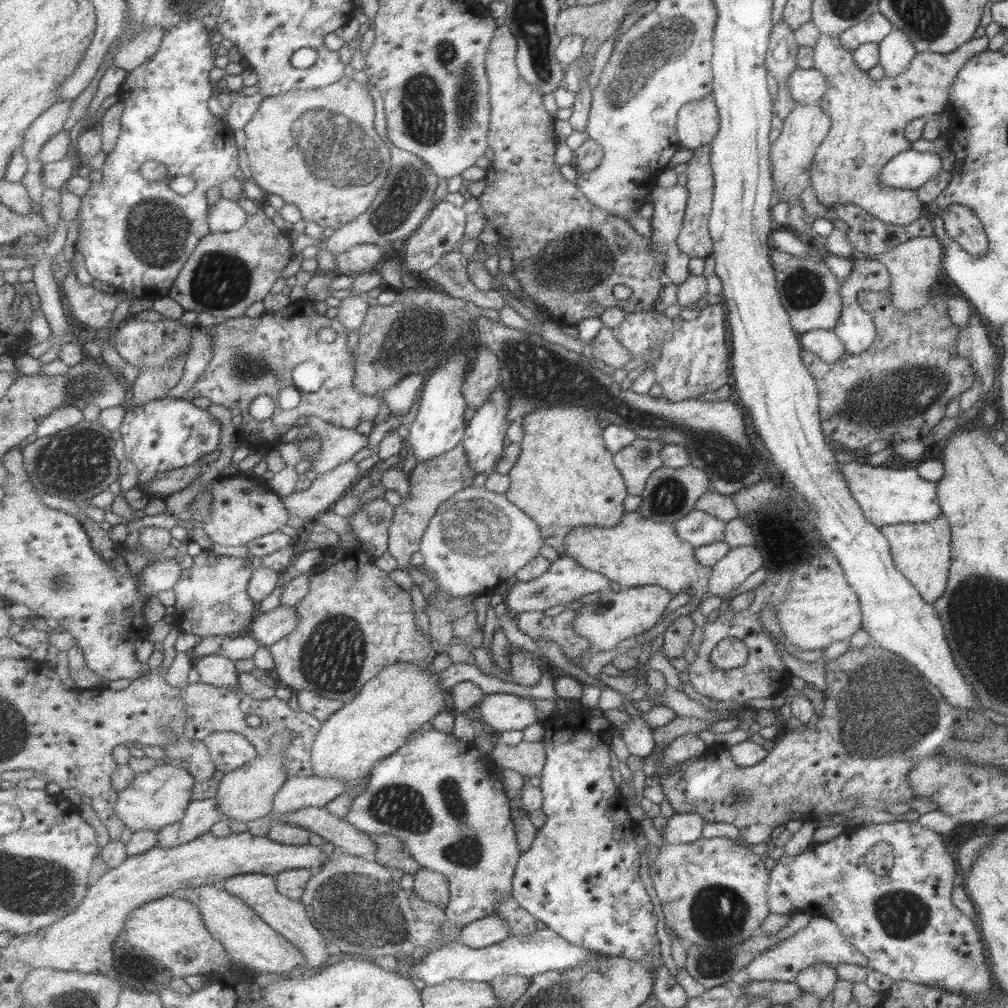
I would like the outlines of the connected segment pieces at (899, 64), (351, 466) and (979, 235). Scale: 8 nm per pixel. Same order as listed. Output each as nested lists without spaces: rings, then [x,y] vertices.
[[[894,28],[877,44],[877,47],[878,66],[883,69],[884,77],[889,78],[899,77],[916,54],[905,34]]]
[[[350,460],[326,474],[319,474],[307,490],[292,493],[282,500],[291,517],[305,519],[311,524],[350,492],[363,474],[357,462]]]
[[[950,204],[940,215],[945,233],[961,246],[961,249],[973,256],[985,254],[988,244],[983,226],[967,206]]]

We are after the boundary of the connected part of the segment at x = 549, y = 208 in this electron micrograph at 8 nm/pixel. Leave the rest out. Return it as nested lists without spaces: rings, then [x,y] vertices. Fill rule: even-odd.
[[[507,24],[499,27],[487,57],[492,104],[489,140],[494,159],[487,168],[487,188],[479,197],[481,212],[485,212],[502,238],[508,237],[515,269],[513,275],[523,292],[543,307],[550,319],[561,325],[577,325],[585,318],[597,318],[612,306],[627,313],[652,310],[663,289],[659,282],[663,269],[649,253],[650,239],[638,234],[626,219],[595,206],[577,182],[563,178],[560,166],[555,163],[558,147],[558,134],[553,130],[555,119],[545,110],[543,94],[519,73],[518,50],[518,38],[510,27]],[[615,284],[627,286],[631,296],[627,300],[615,300]],[[589,300],[595,302],[595,307],[589,309]]]

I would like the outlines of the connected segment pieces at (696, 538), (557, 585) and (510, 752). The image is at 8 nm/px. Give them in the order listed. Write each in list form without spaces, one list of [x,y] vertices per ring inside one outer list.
[[[693,510],[672,524],[679,540],[689,543],[694,548],[724,539],[726,523],[705,512]]]
[[[560,556],[539,578],[527,582],[515,582],[504,595],[504,602],[508,612],[519,616],[525,612],[544,611],[559,604],[568,606],[579,598],[587,599],[591,593],[605,590],[609,584],[610,580],[606,576],[579,565],[571,557]]]
[[[503,742],[495,744],[492,757],[501,771],[511,770],[526,777],[541,777],[546,766],[546,746],[544,742],[520,742],[509,745]]]

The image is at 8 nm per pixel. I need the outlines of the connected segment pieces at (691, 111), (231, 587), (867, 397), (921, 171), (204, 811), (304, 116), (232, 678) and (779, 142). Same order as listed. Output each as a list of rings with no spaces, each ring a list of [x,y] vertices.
[[[712,93],[706,94],[699,102],[684,104],[676,114],[676,136],[680,147],[695,151],[703,145],[710,145],[718,131],[718,110]]]
[[[203,549],[194,565],[183,571],[174,586],[177,602],[171,610],[176,627],[183,632],[207,637],[239,637],[251,631],[257,602],[250,597],[250,580],[255,572],[253,560],[245,557],[217,556]]]
[[[889,288],[877,293],[863,290],[856,294],[858,306],[872,318],[876,328],[873,342],[861,355],[843,351],[839,360],[824,363],[815,354],[801,350],[802,363],[818,390],[818,415],[823,438],[853,452],[857,463],[867,462],[869,452],[864,447],[872,440],[885,440],[893,448],[903,440],[918,440],[924,446],[928,445],[932,428],[945,418],[943,413],[947,402],[967,390],[975,378],[969,360],[954,351],[959,328],[946,313],[944,296],[931,294],[923,306],[905,313],[891,304],[890,294]]]
[[[905,150],[895,154],[879,169],[876,180],[881,186],[913,190],[919,188],[931,175],[937,174],[941,170],[940,166],[941,161],[936,154]]]
[[[214,798],[195,800],[189,805],[181,822],[166,826],[158,832],[157,845],[171,848],[187,844],[209,832],[215,822],[223,819],[229,820],[228,816],[218,809]]]
[[[344,77],[341,81],[321,89],[312,89],[307,91],[295,90],[281,95],[271,95],[259,105],[254,117],[247,123],[243,129],[246,134],[245,152],[248,154],[248,164],[252,172],[251,180],[255,182],[263,191],[269,194],[278,194],[285,199],[287,204],[294,204],[301,212],[301,220],[304,222],[313,222],[321,227],[332,228],[337,231],[342,226],[357,220],[362,214],[365,214],[370,206],[379,196],[381,189],[386,185],[387,177],[391,170],[392,153],[387,146],[377,128],[375,128],[375,102],[369,94],[370,86],[363,86],[355,82],[351,77]]]
[[[211,654],[196,660],[195,668],[200,672],[203,682],[216,687],[232,689],[239,686],[239,671],[236,661]]]
[[[795,104],[793,110],[783,119],[782,129],[777,140],[770,144],[770,173],[772,176],[772,190],[776,190],[782,200],[798,198],[802,202],[807,215],[815,218],[823,217],[830,208],[816,199],[811,177],[810,164],[814,158],[815,149],[825,139],[831,121],[816,104]]]

